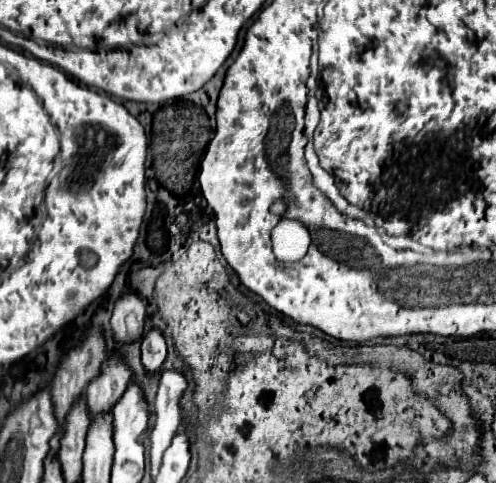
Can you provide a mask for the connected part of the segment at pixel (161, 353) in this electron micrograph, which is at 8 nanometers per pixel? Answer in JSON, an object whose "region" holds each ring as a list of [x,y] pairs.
{"region":[[[151,328],[141,338],[141,362],[149,372],[155,372],[161,368],[163,360],[167,356],[165,338],[159,328]]]}

